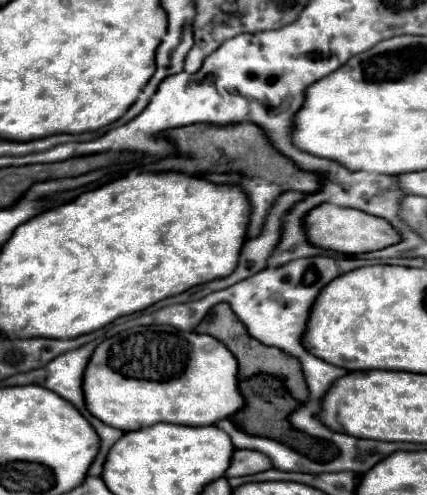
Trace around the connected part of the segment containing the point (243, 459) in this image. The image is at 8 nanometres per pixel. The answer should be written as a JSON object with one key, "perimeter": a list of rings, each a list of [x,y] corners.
{"perimeter":[[[235,450],[231,456],[231,464],[225,472],[225,478],[231,476],[245,476],[245,474],[257,474],[263,470],[269,470],[271,460],[255,450]]]}

